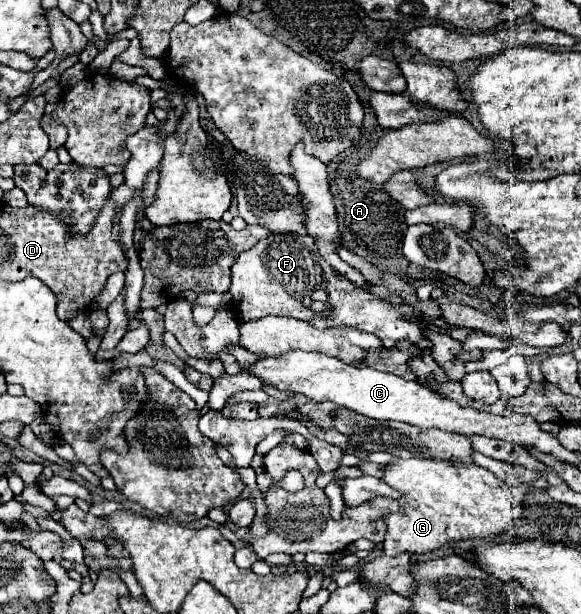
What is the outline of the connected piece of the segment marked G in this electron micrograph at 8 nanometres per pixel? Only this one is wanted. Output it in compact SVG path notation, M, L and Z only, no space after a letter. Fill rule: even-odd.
M395 459L393 463L383 467L383 481L401 493L401 497L397 499L401 511L383 515L383 521L387 525L383 539L385 555L397 555L403 551L427 553L451 539L479 539L499 535L519 523L523 513L523 497L529 493L529 485L511 487L503 479L495 477L491 471L475 463L465 465L461 461L445 459Z

